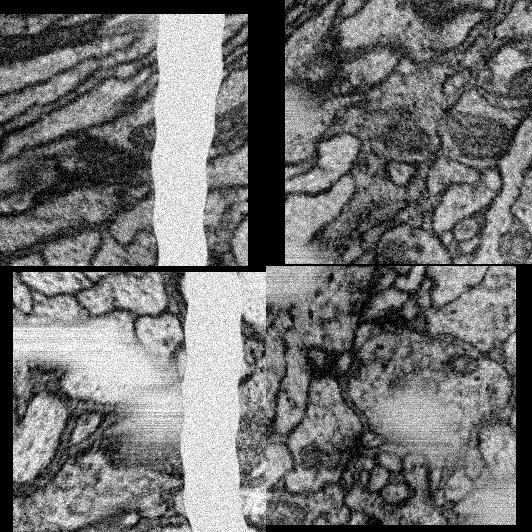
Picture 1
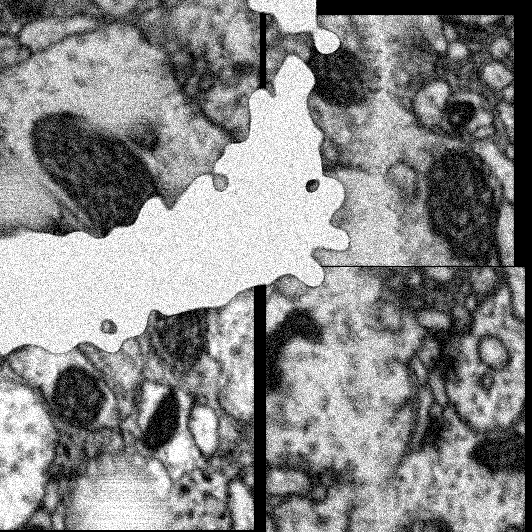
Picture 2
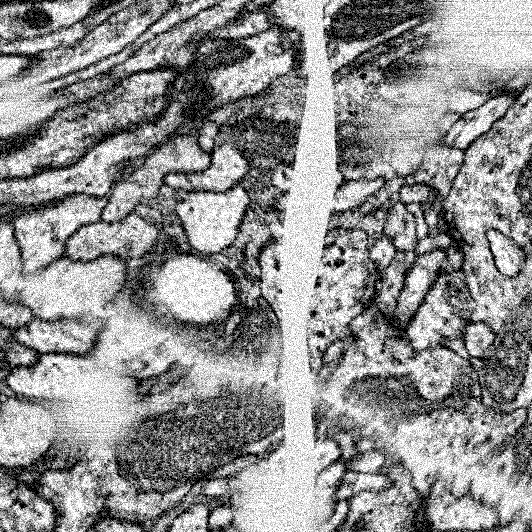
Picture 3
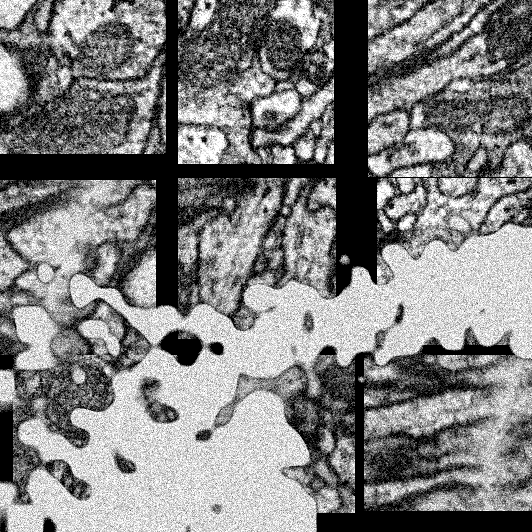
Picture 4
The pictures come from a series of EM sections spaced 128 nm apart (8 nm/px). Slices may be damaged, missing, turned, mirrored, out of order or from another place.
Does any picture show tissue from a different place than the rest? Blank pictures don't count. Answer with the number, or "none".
2

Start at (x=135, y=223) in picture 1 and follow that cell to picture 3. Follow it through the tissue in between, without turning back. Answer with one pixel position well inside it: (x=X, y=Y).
(x=180, y=155)

